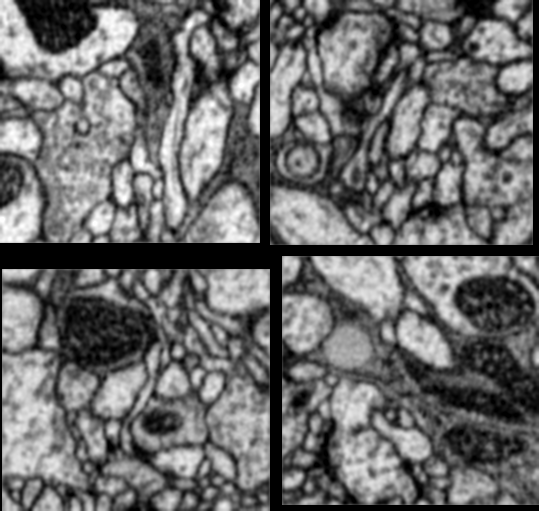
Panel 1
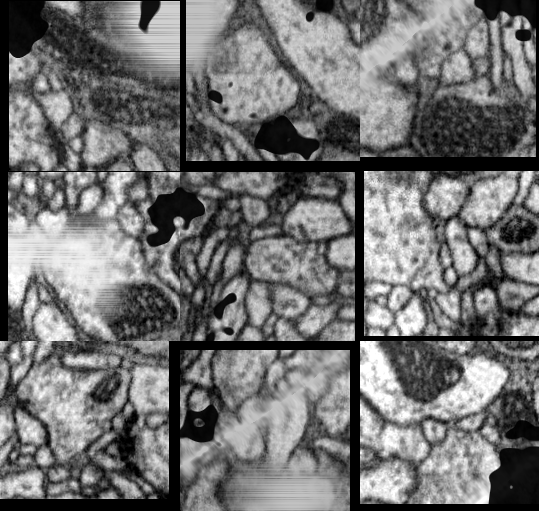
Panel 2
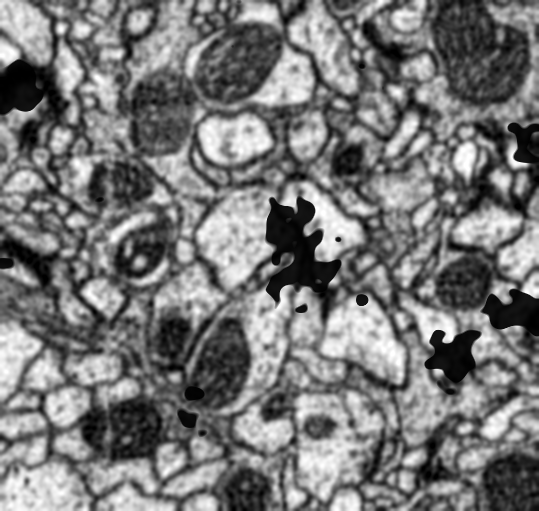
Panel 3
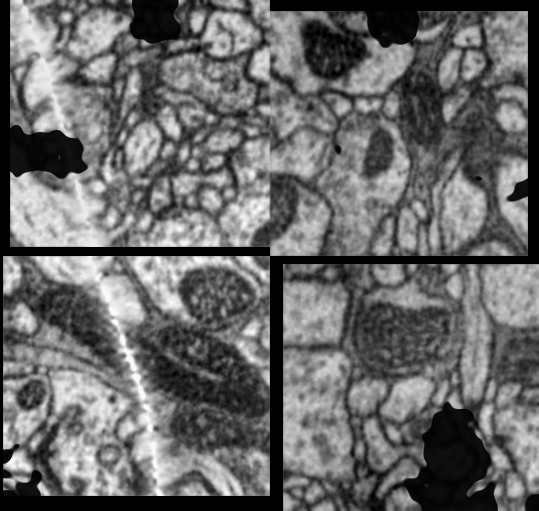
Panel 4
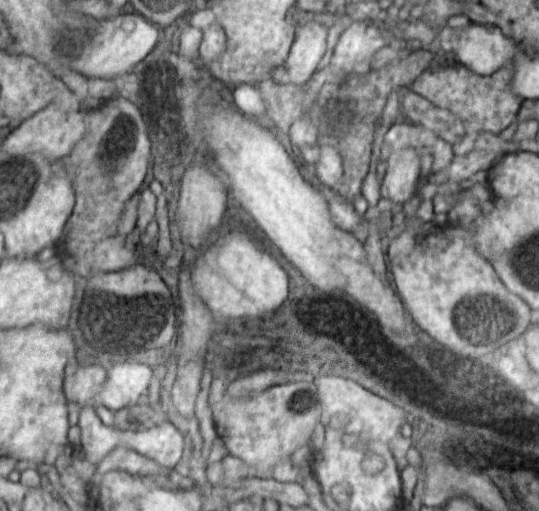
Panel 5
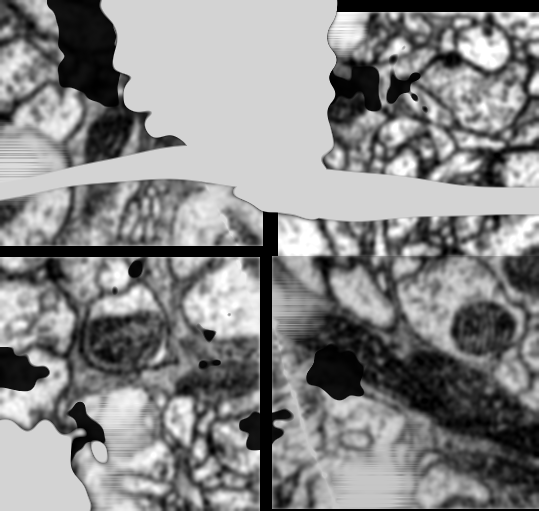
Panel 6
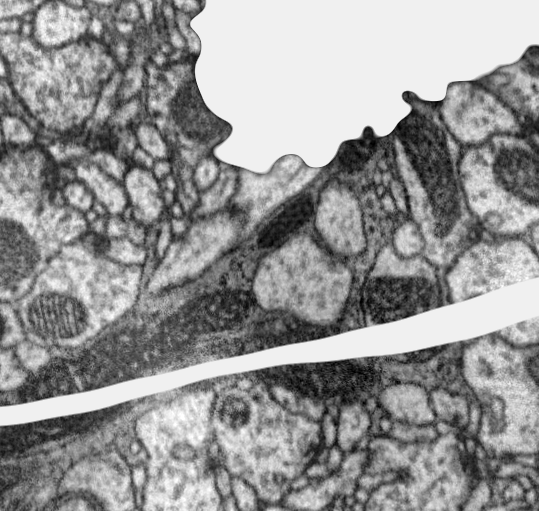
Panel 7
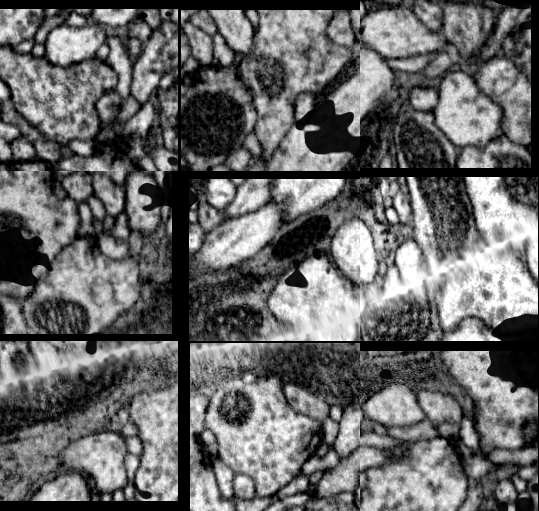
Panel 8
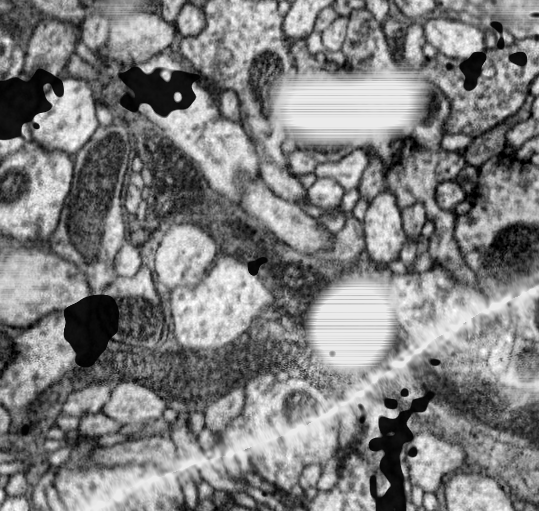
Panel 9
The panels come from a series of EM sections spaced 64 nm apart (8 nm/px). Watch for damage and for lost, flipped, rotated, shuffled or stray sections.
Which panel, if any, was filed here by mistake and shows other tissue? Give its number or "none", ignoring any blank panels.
3

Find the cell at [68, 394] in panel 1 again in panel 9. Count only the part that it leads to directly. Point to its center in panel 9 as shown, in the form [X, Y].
[91, 400]

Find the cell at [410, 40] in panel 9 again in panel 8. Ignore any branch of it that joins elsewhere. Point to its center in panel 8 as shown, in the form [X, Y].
[117, 60]

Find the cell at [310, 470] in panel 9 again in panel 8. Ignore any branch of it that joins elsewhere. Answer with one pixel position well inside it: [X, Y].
[243, 487]

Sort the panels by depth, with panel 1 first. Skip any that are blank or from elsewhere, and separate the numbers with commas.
1, 2, 4, 5, 6, 7, 8, 9

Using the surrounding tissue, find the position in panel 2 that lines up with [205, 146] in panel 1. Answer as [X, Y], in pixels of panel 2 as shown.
[209, 504]

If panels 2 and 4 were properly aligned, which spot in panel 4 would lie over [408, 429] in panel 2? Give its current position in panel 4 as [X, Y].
[313, 108]

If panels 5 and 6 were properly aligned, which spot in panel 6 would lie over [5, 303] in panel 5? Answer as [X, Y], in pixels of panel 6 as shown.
[0, 330]

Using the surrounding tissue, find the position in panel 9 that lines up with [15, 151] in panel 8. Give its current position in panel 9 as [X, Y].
[518, 148]

